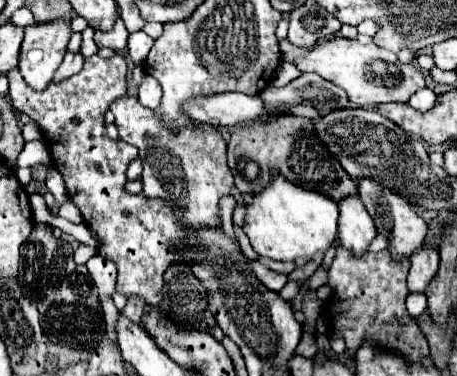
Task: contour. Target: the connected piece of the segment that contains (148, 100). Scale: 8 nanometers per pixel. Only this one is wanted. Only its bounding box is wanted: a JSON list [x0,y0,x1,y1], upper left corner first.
[138,75,162,109]

